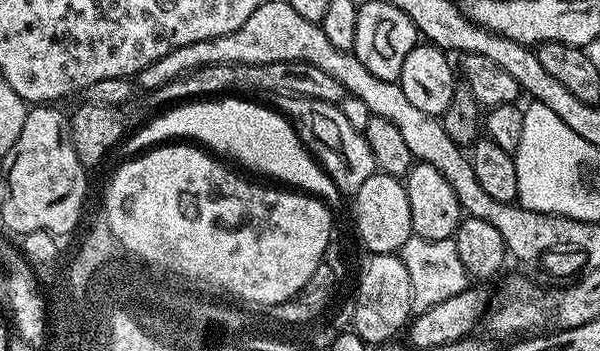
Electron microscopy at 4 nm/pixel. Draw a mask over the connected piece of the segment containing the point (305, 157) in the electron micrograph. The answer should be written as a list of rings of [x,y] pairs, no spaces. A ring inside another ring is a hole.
[[[217,97],[212,101],[185,101],[180,105],[170,106],[158,114],[161,115],[158,119],[139,128],[133,136],[130,134],[116,148],[115,155],[118,155],[118,160],[125,161],[170,141],[196,141],[218,156],[230,155],[243,166],[250,167],[261,175],[270,175],[273,178],[270,180],[308,193],[320,199],[326,207],[337,209],[343,202],[341,190],[313,158],[313,154],[301,144],[292,122],[280,110],[272,111],[269,107],[248,103],[245,99],[248,98]]]

